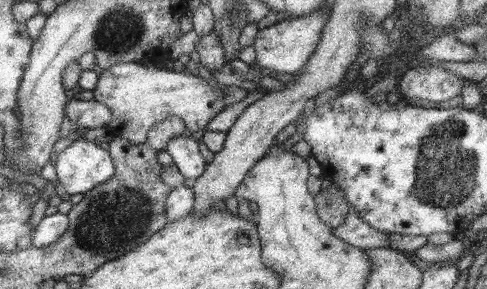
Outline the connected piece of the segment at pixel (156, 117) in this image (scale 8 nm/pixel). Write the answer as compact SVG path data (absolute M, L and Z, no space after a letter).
M119 63L111 65L102 71L96 87L92 90L94 100L102 103L112 111L112 121L107 125L107 130L114 136L124 137L134 145L144 145L151 128L168 117L180 117L189 133L204 129L218 113L224 109L222 100L224 90L216 86L212 88L195 72L178 72L161 66L144 66L143 63Z

